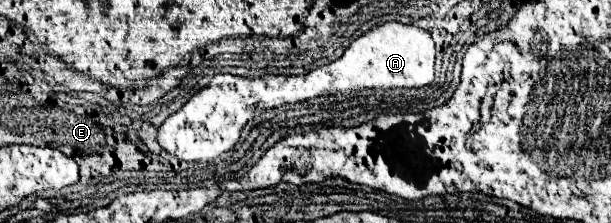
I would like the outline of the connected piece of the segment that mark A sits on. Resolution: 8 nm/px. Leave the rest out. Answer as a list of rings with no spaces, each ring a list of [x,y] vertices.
[[[400,22],[374,26],[370,32],[356,38],[342,58],[312,70],[304,76],[266,76],[240,78],[218,74],[210,86],[192,96],[176,114],[172,114],[158,132],[160,146],[180,160],[212,160],[228,150],[240,138],[248,120],[264,110],[284,104],[300,104],[316,96],[328,96],[346,90],[388,90],[388,88],[422,88],[434,80],[434,42],[430,32]]]

